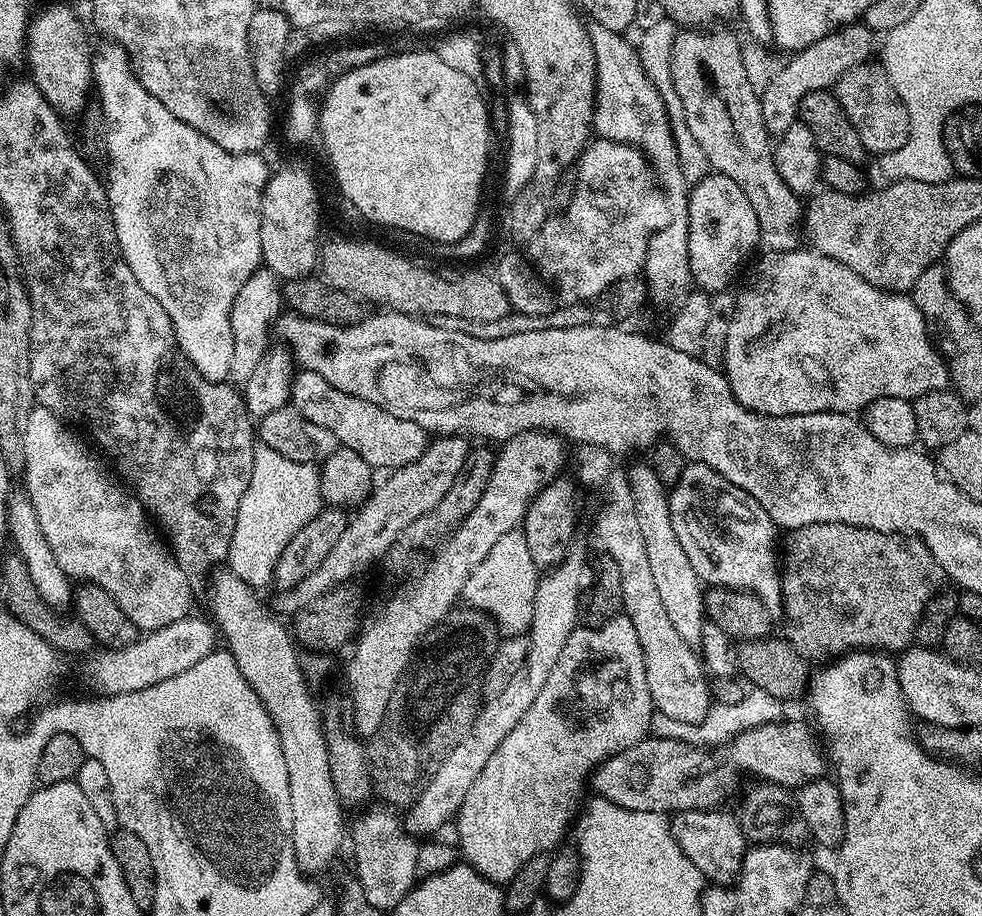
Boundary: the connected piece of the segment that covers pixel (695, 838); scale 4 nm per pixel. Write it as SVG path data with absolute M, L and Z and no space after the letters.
M699 808L689 812L677 812L671 817L672 836L676 845L698 866L705 881L716 886L731 886L736 883L740 868L744 865L744 854L750 847L750 841L744 835L739 819L728 810L709 810Z

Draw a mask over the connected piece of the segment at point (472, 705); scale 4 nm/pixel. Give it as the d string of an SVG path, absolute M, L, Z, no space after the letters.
M457 606L417 644L411 662L394 686L394 694L390 694L382 726L366 744L372 790L388 803L385 805L396 810L411 808L446 754L458 746L482 704L483 671L497 643L497 629L485 612Z

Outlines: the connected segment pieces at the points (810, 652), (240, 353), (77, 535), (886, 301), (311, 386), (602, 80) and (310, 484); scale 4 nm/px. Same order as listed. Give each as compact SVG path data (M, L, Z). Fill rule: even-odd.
M826 522L825 524L811 524L810 526L794 528L787 533L787 536L788 541L785 544L783 541L782 544L782 579L780 581L784 591L783 635L792 643L796 653L809 662L815 662L815 660L828 662L841 654L865 650L875 650L885 654L900 654L913 643L916 627L920 624L926 606L942 588L940 563L937 562L934 554L930 552L919 536L902 532L879 532L873 528L855 528L853 524L843 524L842 522Z
M263 266L256 269L234 298L234 306L230 310L230 330L234 333L234 355L230 357L230 377L233 381L243 382L258 370L258 362L264 360L270 347L268 332L273 331L276 317L282 312L282 280L269 268Z
M39 406L33 408L26 425L23 487L32 500L38 522L42 522L42 534L46 534L46 542L50 542L54 550L54 558L58 558L58 566L62 566L64 573L73 581L102 586L102 590L122 606L126 618L130 618L141 633L162 630L162 626L170 626L170 622L186 618L193 611L192 584L182 566L178 566L172 557L172 549L158 535L139 500L123 483L104 473L103 466L96 461L97 453L92 453L75 434L60 417Z
M797 246L791 248L789 252L773 252L769 251L768 256L764 256L756 264L756 273L752 276L752 281L745 286L744 289L739 289L736 297L736 308L733 310L732 315L728 322L728 334L724 340L724 351L722 359L722 371L727 376L728 381L732 383L732 393L738 398L738 402L742 406L746 406L751 412L762 412L765 416L789 416L790 414L814 414L815 412L847 412L849 414L859 413L861 410L866 409L868 404L880 398L902 398L908 401L918 399L922 394L927 392L943 392L949 387L950 377L948 374L948 363L944 361L943 356L940 355L940 349L934 343L933 337L930 335L929 321L925 320L924 315L918 310L918 306L914 306L911 295L901 294L898 292L884 292L881 288L870 286L870 282L866 282L858 274L854 274L854 270L850 270L842 262L838 262L829 256L823 256L821 252L817 252L808 246Z
M300 370L293 375L290 404L291 407L298 409L304 418L310 418L310 422L326 426L326 430L334 434L339 447L354 450L354 454L358 454L358 458L362 458L374 470L380 468L393 470L411 464L427 450L430 443L429 433L425 432L422 426L418 426L418 422L406 422L406 418L394 418L394 414L382 410L380 406L374 406L372 402L354 398L350 394L342 394L342 390L334 390L334 386L326 382L326 378L321 378L319 374L313 372Z
M589 23L587 29L596 63L594 103L591 105L594 110L592 127L595 135L602 140L633 144L640 149L656 173L660 187L673 201L683 201L686 181L673 132L674 121L668 116L662 94L643 68L637 45L632 40L628 41L627 35L606 30L606 26Z
M263 446L257 447L250 486L246 490L246 494L242 494L236 515L236 538L234 541L236 576L253 586L269 583L282 550L286 550L286 542L290 542L290 538L294 538L296 531L302 526L306 526L306 522L310 522L310 518L314 518L320 513L321 507L320 474L317 465L290 462L290 458L282 458L282 454L278 454L276 450L270 450Z

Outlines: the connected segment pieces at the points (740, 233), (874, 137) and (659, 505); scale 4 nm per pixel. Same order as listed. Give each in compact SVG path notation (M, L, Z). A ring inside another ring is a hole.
M709 174L691 185L686 196L688 217L688 249L693 285L699 291L715 294L733 287L732 279L740 272L744 259L760 244L758 214L750 206L750 198L742 194L742 186L734 178Z
M876 62L860 64L842 74L834 87L842 110L854 122L858 138L862 138L865 153L883 154L893 152L908 144L908 135L912 132L912 118L908 115L907 103L894 90L894 86L883 67Z
M655 467L636 468L630 472L632 493L638 510L638 526L642 529L642 538L646 542L646 558L650 561L650 570L654 573L654 582L659 596L666 606L666 614L678 634L690 647L699 649L704 642L706 613L704 594L706 585L694 574L694 565L686 558L678 534L674 534L674 522L670 522L669 489L661 482Z

